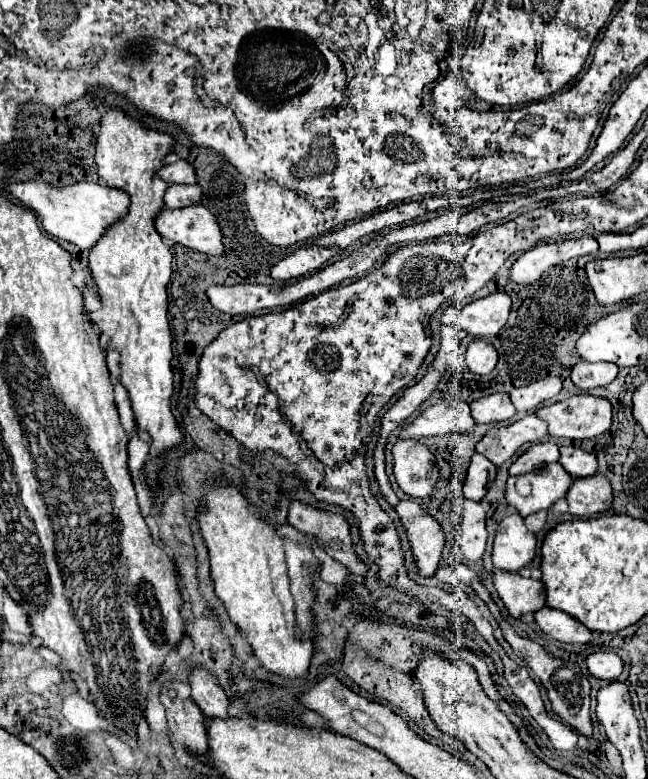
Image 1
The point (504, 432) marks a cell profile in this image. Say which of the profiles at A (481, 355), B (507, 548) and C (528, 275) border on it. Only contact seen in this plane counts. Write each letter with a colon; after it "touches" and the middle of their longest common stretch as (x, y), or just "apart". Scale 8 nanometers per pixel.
A: apart
B: apart
C: apart

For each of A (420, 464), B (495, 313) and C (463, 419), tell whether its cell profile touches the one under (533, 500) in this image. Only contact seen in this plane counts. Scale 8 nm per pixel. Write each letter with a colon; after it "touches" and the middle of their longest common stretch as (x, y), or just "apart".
A: apart
B: apart
C: apart

